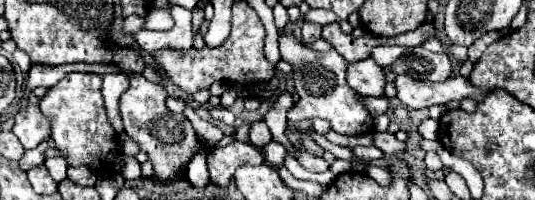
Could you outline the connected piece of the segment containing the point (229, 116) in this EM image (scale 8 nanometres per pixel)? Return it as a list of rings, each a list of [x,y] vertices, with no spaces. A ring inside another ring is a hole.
[[[207,108],[207,112],[211,114],[213,120],[219,120],[223,124],[235,124],[235,116],[229,108]]]

